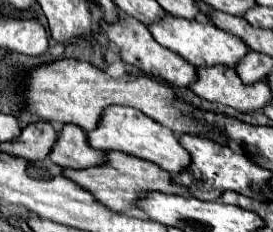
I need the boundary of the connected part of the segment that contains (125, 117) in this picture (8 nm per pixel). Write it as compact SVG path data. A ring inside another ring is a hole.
M119 105L107 107L103 111L103 117L99 119L97 129L87 133L87 141L93 149L99 149L99 151L111 151L113 149L113 151L123 151L127 155L151 161L171 175L179 173L189 163L189 153L181 147L177 135L171 129L167 129L165 125L135 111L133 107L119 107Z

